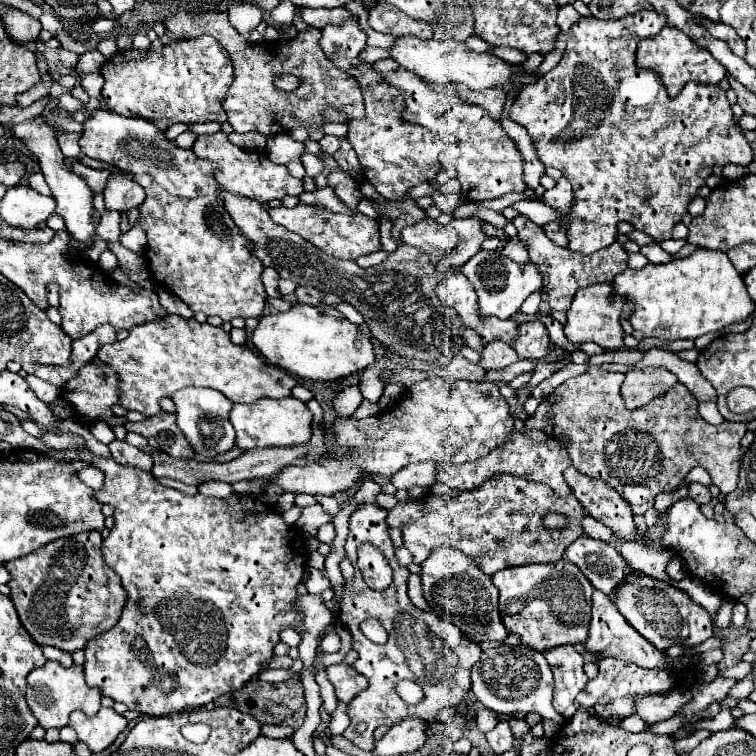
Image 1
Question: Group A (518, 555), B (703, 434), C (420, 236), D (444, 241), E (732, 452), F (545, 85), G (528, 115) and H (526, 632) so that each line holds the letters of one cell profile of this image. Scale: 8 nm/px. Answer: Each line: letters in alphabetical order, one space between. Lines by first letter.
A
B E
C D
F G
H

